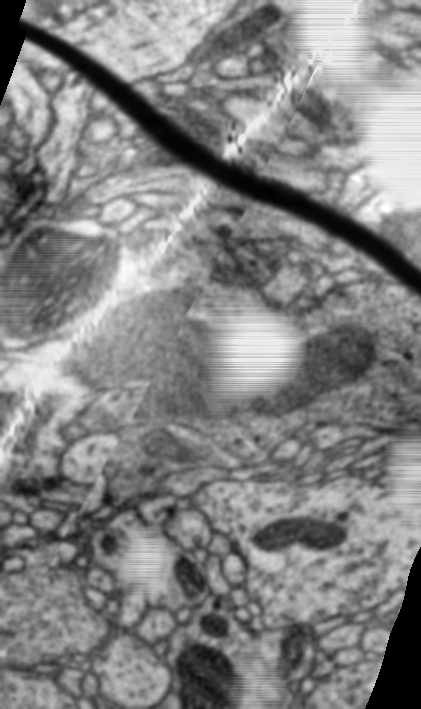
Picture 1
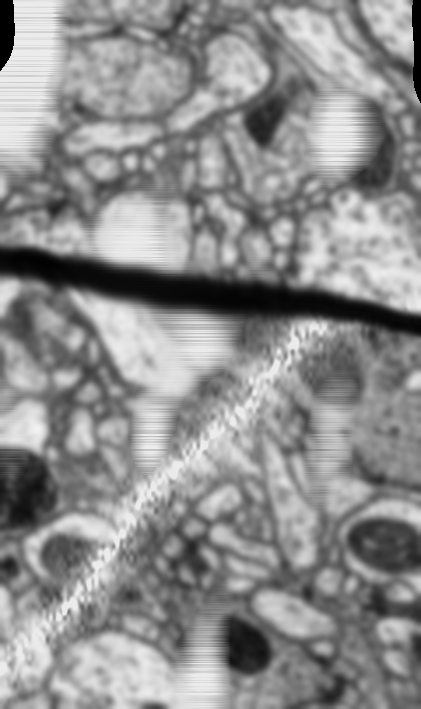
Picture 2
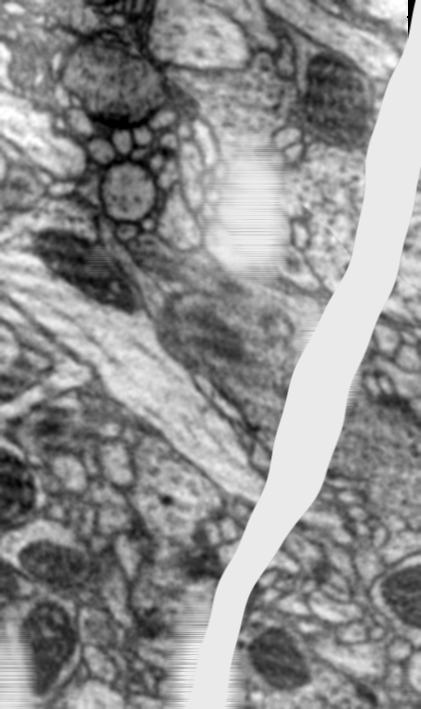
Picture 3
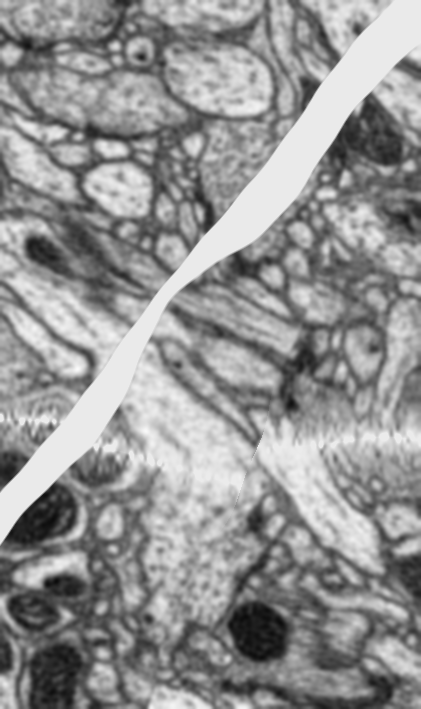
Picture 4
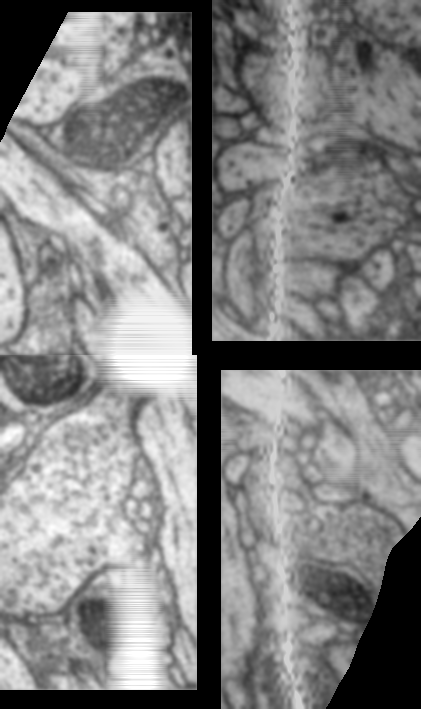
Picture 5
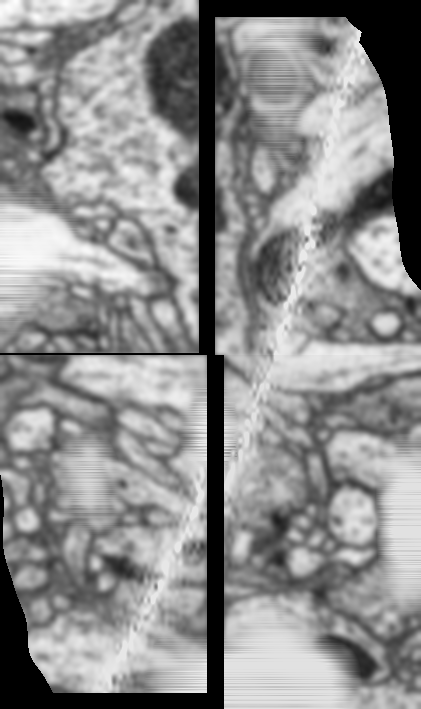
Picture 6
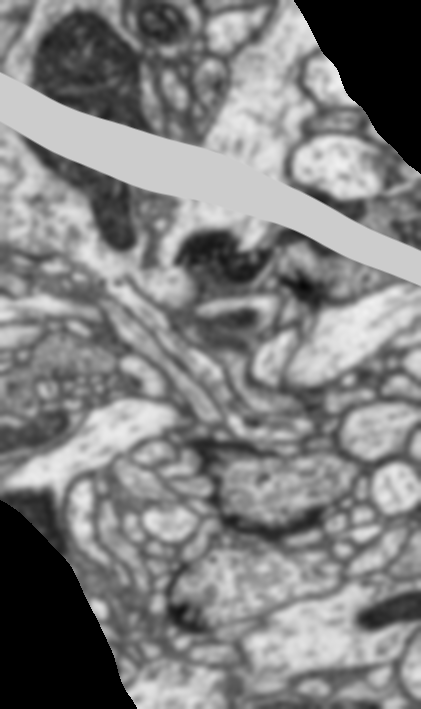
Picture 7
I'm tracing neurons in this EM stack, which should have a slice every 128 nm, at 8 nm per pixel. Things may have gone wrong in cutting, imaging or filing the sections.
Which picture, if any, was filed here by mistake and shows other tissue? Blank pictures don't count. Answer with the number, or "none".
none

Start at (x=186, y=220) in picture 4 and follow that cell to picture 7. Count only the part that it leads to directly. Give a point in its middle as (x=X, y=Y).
(x=137, y=339)

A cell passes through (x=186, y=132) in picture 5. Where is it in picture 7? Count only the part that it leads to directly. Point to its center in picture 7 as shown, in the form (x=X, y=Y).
(x=380, y=430)

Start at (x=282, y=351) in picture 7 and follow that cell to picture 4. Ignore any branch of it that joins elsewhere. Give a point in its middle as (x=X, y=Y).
(x=69, y=365)

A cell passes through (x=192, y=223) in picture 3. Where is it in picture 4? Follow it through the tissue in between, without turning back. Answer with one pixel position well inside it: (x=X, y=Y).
(x=174, y=250)

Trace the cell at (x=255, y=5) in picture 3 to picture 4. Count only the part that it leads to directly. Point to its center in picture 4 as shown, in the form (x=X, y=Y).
(x=285, y=99)

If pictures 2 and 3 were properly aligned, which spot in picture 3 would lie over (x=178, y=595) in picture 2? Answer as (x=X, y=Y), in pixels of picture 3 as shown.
(x=156, y=633)

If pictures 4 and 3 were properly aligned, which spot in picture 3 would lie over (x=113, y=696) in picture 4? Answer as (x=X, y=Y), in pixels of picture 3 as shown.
(x=89, y=679)

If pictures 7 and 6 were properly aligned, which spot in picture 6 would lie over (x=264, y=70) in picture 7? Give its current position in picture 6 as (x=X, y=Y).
(x=352, y=129)

